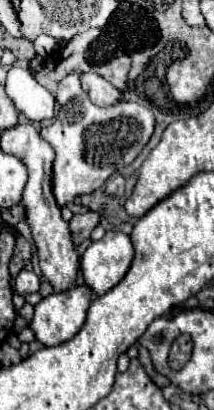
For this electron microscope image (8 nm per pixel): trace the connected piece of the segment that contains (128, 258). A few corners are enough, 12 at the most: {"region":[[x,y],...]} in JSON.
{"region":[[120,231],[82,253],[84,283],[96,295],[116,287],[134,259]]}

